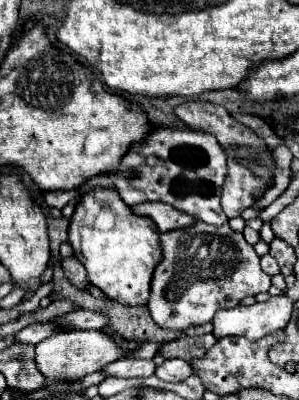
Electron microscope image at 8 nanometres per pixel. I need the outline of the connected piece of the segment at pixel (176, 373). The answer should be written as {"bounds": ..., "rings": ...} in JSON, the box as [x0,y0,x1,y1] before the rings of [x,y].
{"bounds":[155,358,193,382],"rings":[[[177,358],[165,360],[165,362],[163,362],[161,366],[157,366],[157,370],[155,370],[155,376],[161,378],[161,380],[165,380],[165,382],[183,382],[183,380],[187,380],[191,374],[193,374],[191,366],[189,366],[185,360],[177,360]]]}

